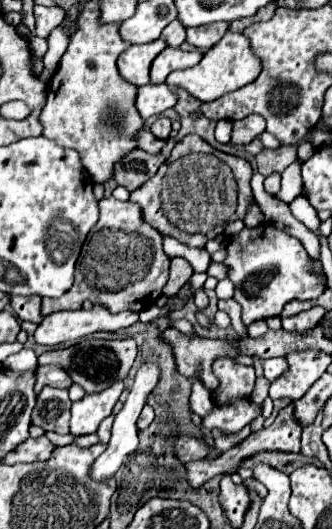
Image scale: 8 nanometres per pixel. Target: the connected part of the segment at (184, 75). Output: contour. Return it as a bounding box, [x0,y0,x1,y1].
[166,32,260,102]

